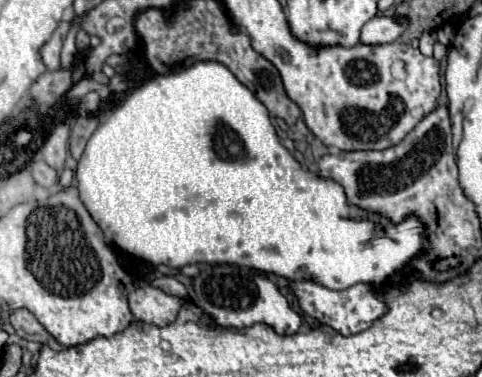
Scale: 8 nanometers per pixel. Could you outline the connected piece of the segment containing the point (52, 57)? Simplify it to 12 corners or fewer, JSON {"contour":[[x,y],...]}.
{"contour":[[62,20],[50,42],[42,48],[48,70],[60,68],[60,50],[70,30]]}

